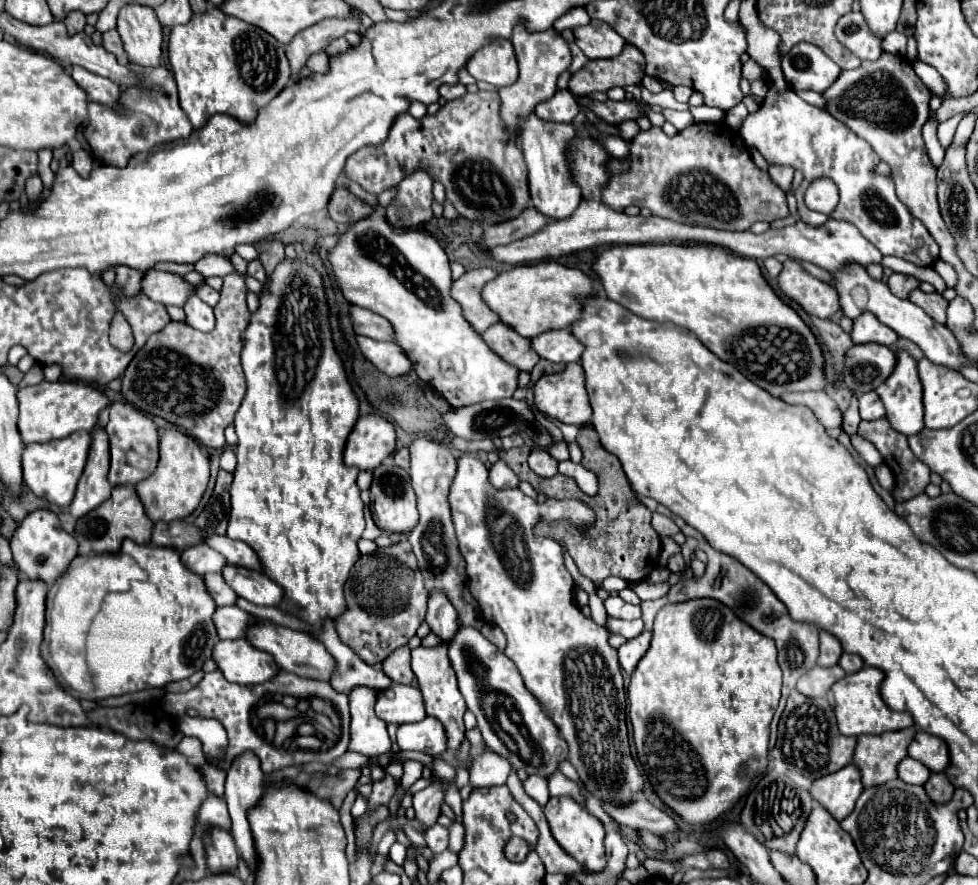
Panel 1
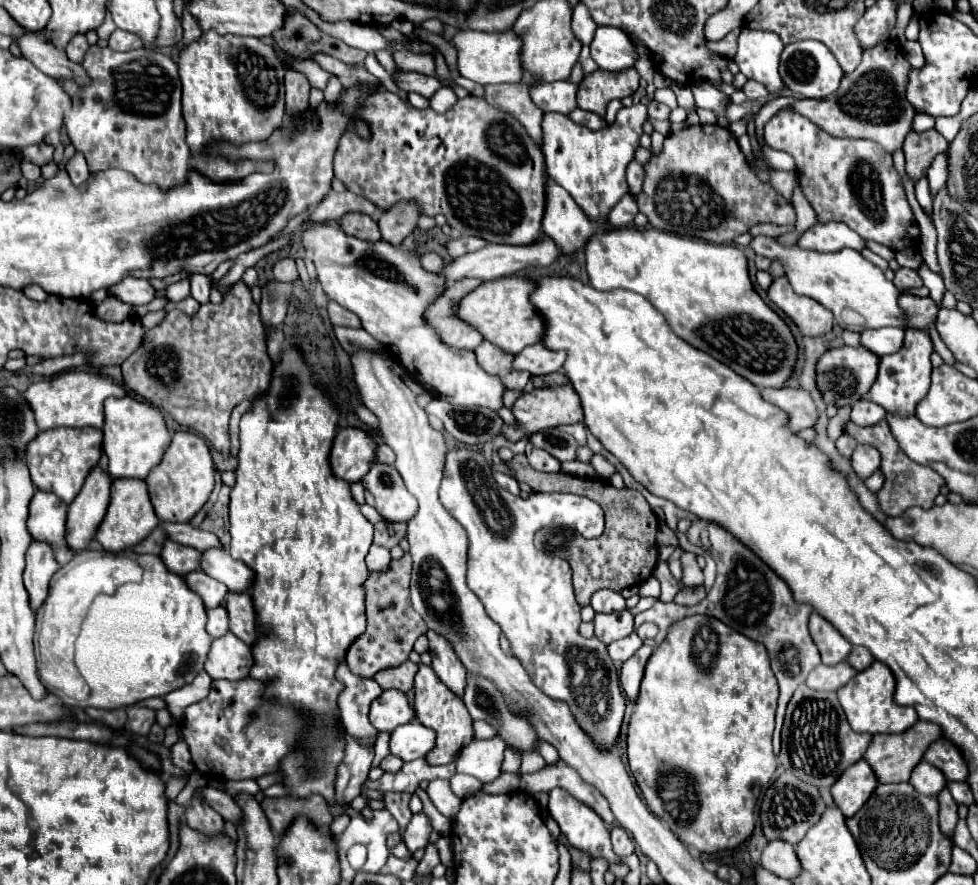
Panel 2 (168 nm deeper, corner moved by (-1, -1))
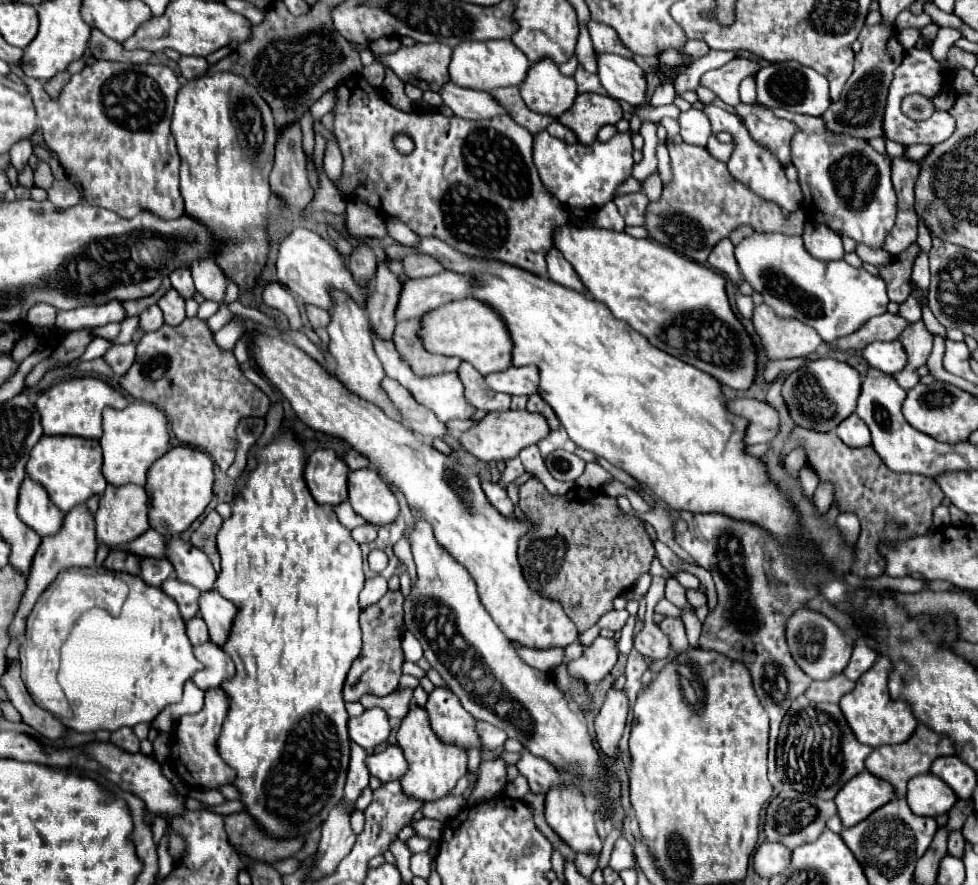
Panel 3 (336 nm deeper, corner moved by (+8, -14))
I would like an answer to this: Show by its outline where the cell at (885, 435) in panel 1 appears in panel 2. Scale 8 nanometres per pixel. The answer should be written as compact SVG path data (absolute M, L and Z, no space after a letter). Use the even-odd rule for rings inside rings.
M886 420L874 424L874 426L854 426L854 422L848 422L846 424L846 432L850 436L854 436L858 440L858 444L870 444L874 448L880 450L880 456L882 456L882 464L880 464L880 470L884 472L886 480L884 480L884 486L880 488L880 492L876 494L878 496L878 502L880 502L880 508L888 514L888 516L900 516L904 510L908 510L910 506L922 506L922 508L930 508L934 504L934 498L936 494L940 492L940 488L944 486L944 478L938 476L932 468L928 466L922 466L922 464L916 464L914 460L910 460L906 454L902 454L902 448L898 446L896 438L892 436L890 432L890 426Z

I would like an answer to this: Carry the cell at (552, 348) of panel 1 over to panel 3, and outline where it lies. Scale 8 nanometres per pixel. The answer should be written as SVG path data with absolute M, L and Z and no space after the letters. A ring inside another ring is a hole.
M509 367L501 373L485 375L485 383L497 391L507 395L533 395L537 393L539 375L535 367Z

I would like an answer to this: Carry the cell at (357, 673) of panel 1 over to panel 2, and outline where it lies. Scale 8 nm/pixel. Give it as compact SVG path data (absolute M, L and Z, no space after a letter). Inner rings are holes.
M346 660L338 662L336 676L338 682L344 684L344 690L338 696L338 706L342 722L346 722L346 732L362 744L374 744L378 732L368 720L368 710L382 694L382 688L374 682L374 678L358 678L358 674L350 674Z

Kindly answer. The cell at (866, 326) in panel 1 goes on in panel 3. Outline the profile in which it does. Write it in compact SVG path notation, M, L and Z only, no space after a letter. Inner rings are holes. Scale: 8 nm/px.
M897 339L887 343L883 341L871 343L869 347L863 349L863 357L871 367L877 367L885 373L899 373L901 369L905 369L905 363L907 363L905 349Z

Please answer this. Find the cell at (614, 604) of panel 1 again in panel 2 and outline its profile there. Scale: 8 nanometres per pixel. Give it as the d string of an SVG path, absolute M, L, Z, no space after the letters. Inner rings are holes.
M620 610L620 612L598 612L594 616L594 626L596 626L596 636L604 642L610 644L614 640L620 640L634 630L634 616L630 610Z

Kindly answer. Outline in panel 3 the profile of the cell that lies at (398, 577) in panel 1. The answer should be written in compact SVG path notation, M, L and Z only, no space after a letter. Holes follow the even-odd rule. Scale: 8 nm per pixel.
M387 591L385 597L367 607L363 613L361 613L361 633L363 633L363 649L361 649L361 655L353 661L351 665L351 671L347 675L347 681L345 681L345 687L343 687L343 697L345 701L359 701L363 695L389 695L397 689L397 683L399 683L399 677L401 677L401 665L403 665L403 651L401 651L401 631L399 627L403 625L403 619L401 619L401 609L403 609L403 595L401 591Z

